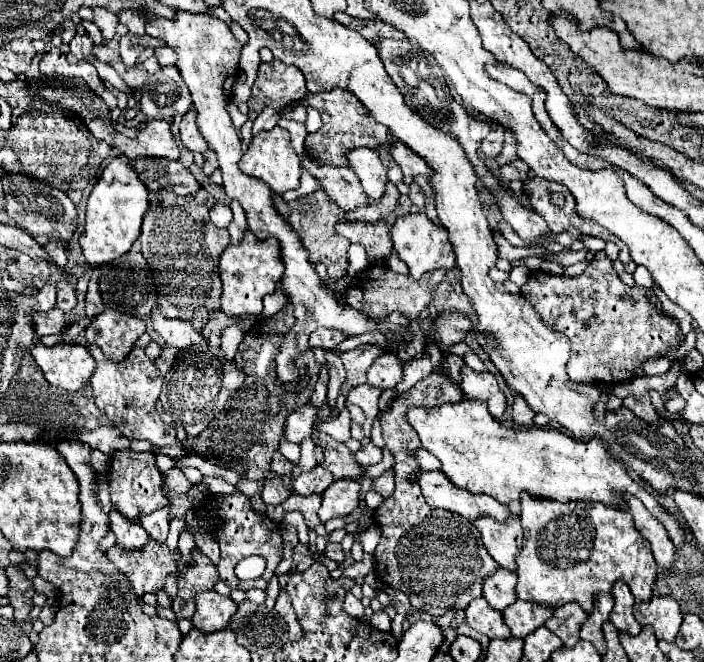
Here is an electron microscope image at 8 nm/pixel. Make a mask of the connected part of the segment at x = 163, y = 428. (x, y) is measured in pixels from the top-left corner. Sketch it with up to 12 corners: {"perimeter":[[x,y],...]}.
{"perimeter":[[95,344],[95,404],[131,440],[179,444],[155,410],[161,376],[143,348]]}

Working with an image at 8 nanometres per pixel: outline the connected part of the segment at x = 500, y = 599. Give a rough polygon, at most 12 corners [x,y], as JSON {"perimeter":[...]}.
{"perimeter":[[497,568],[485,580],[491,608],[505,610],[517,600],[517,574]]}

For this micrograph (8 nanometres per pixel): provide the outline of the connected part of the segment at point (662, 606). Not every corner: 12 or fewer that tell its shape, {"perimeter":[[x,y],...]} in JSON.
{"perimeter":[[671,596],[637,602],[635,620],[675,642],[683,614]]}

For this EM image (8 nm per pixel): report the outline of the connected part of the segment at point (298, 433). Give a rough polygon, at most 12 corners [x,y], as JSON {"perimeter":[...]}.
{"perimeter":[[311,404],[291,412],[285,440],[301,444],[311,436],[317,410]]}

